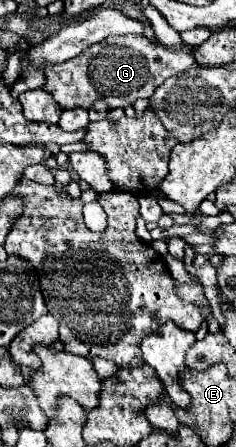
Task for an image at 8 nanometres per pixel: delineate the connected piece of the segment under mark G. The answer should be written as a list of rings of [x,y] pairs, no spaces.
[[[107,37],[103,43],[91,45],[87,53],[81,53],[63,65],[47,65],[45,91],[55,97],[63,109],[85,107],[89,109],[97,99],[103,99],[109,107],[127,107],[135,99],[151,97],[155,89],[171,75],[195,67],[195,59],[177,49],[151,47],[147,37]]]

